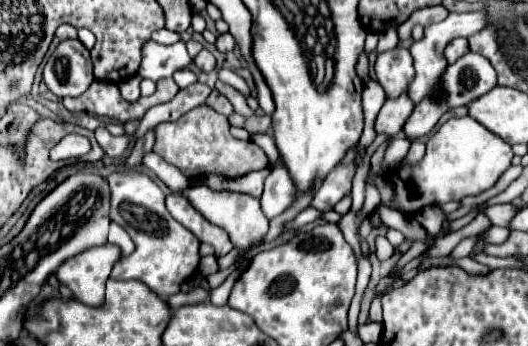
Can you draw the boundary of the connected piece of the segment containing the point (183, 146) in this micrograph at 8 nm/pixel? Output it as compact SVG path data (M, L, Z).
M198 105L192 111L184 113L174 123L160 123L154 127L154 153L158 153L166 163L178 167L188 179L204 177L208 173L222 175L226 179L246 175L250 171L266 169L268 159L264 151L252 141L234 139L228 131L230 123L226 115L216 113L208 105Z

